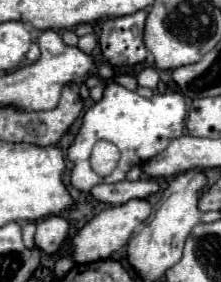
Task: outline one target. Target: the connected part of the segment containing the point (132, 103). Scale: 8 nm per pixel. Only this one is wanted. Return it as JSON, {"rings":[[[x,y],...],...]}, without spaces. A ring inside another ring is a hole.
{"rings":[[[109,84],[103,92],[103,98],[85,112],[83,126],[79,128],[79,134],[67,152],[69,160],[75,162],[75,166],[71,170],[71,184],[77,190],[89,192],[97,184],[103,184],[103,182],[113,184],[113,182],[123,180],[131,166],[143,164],[149,158],[157,156],[159,152],[163,152],[167,148],[167,144],[171,140],[175,140],[183,134],[185,114],[187,114],[185,98],[179,92],[167,90],[165,94],[153,94],[151,98],[143,98],[137,92],[131,92],[119,84]],[[97,140],[113,142],[121,152],[119,164],[109,176],[99,176],[89,166],[89,154]]]}

